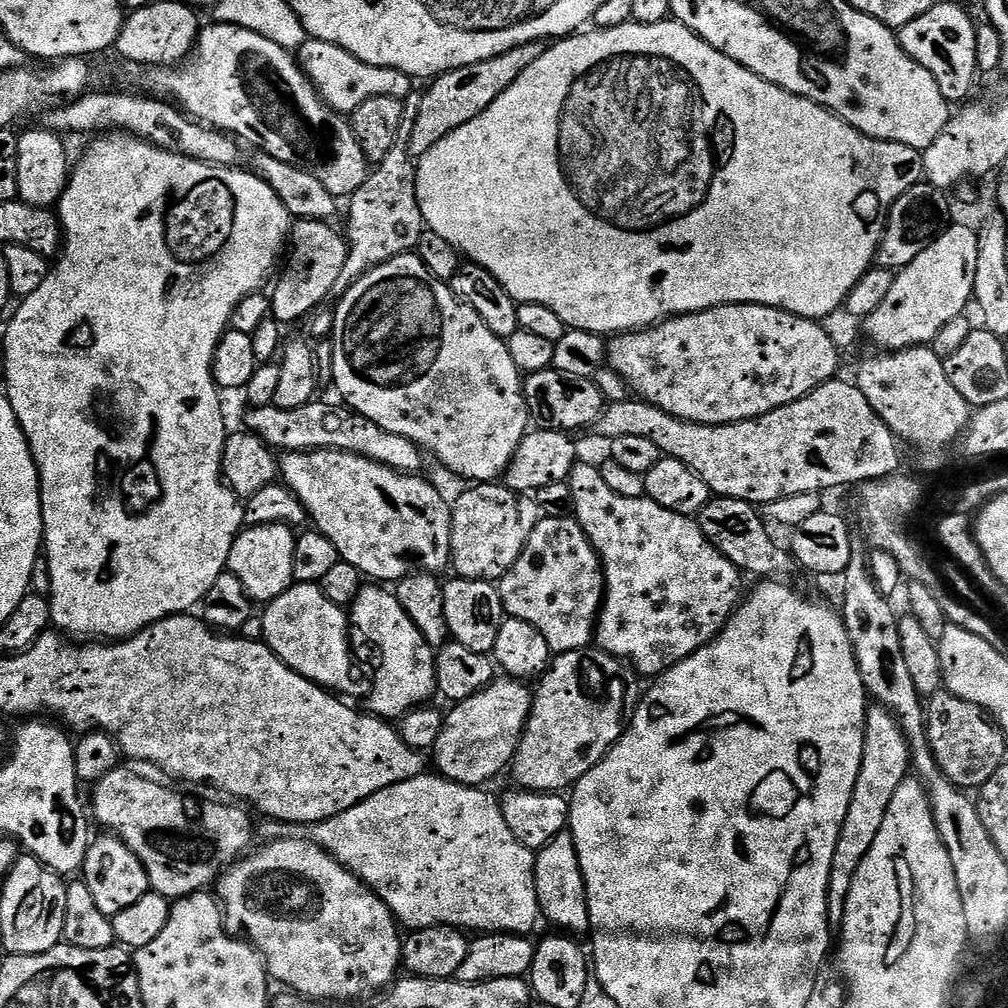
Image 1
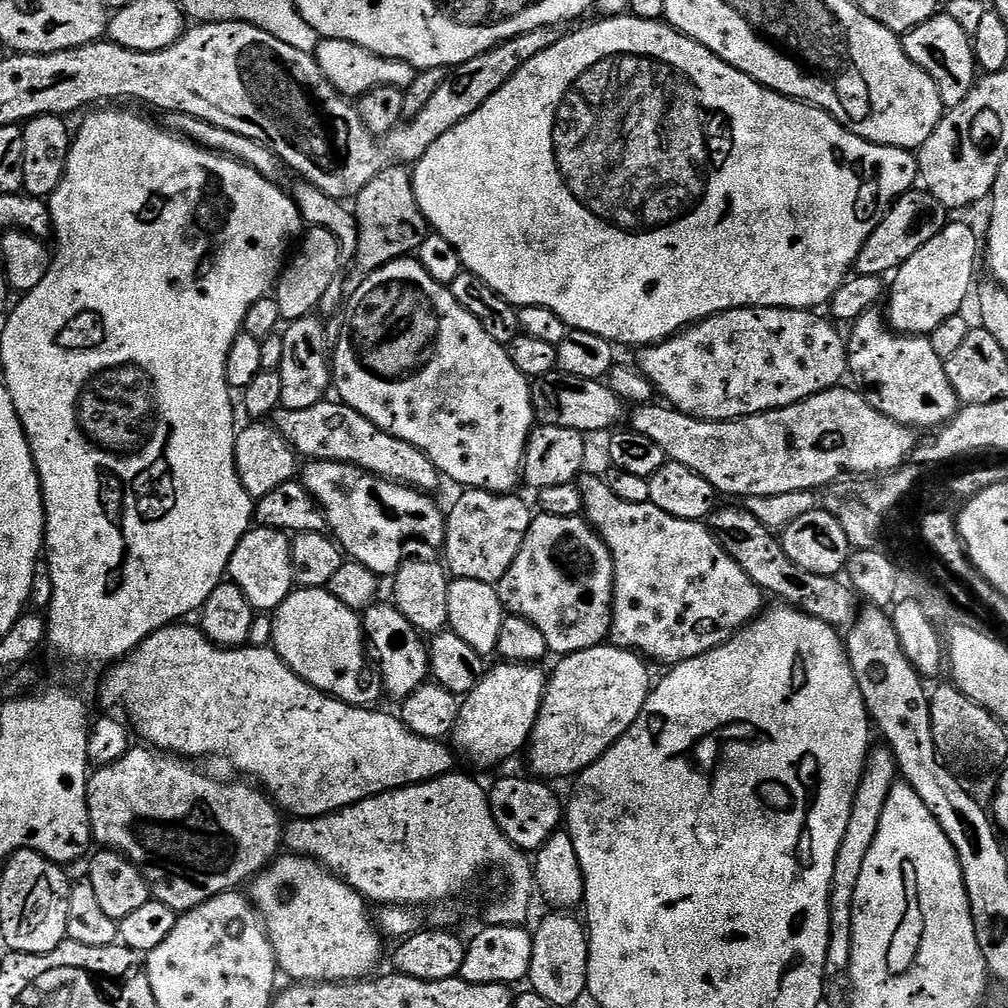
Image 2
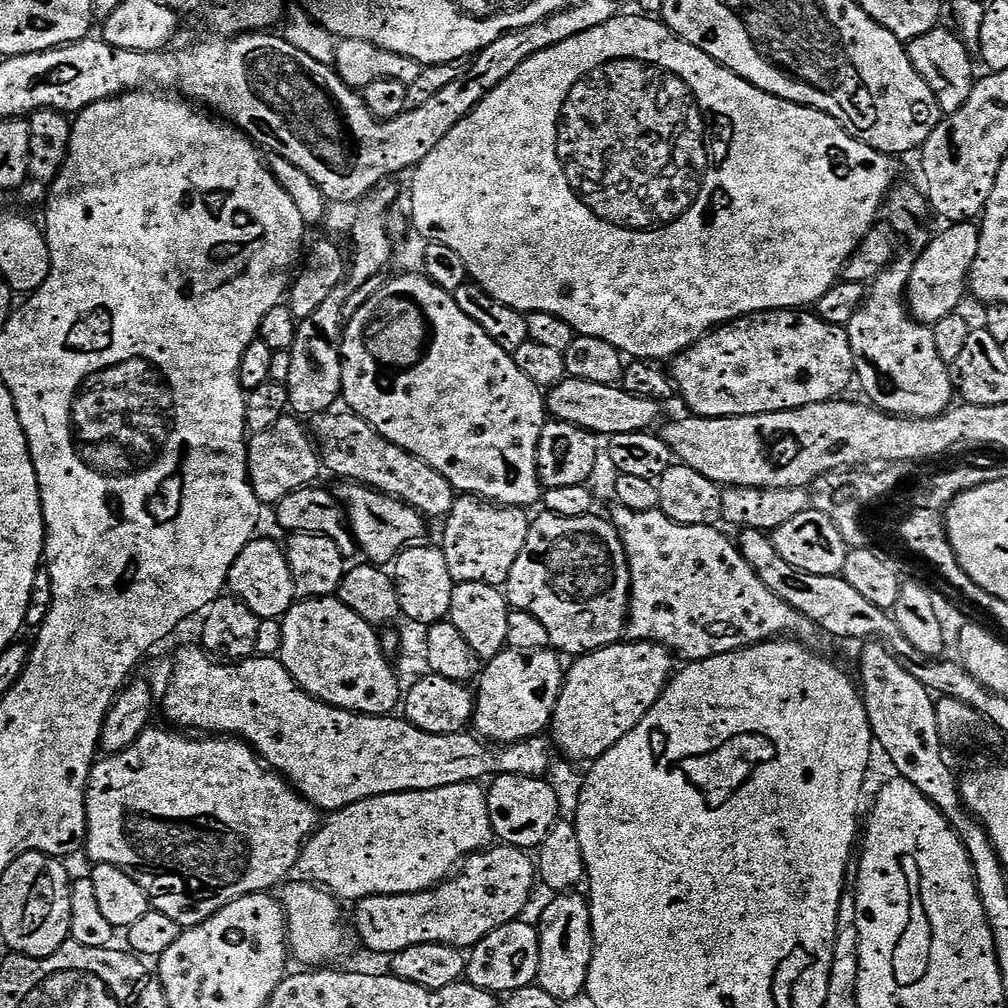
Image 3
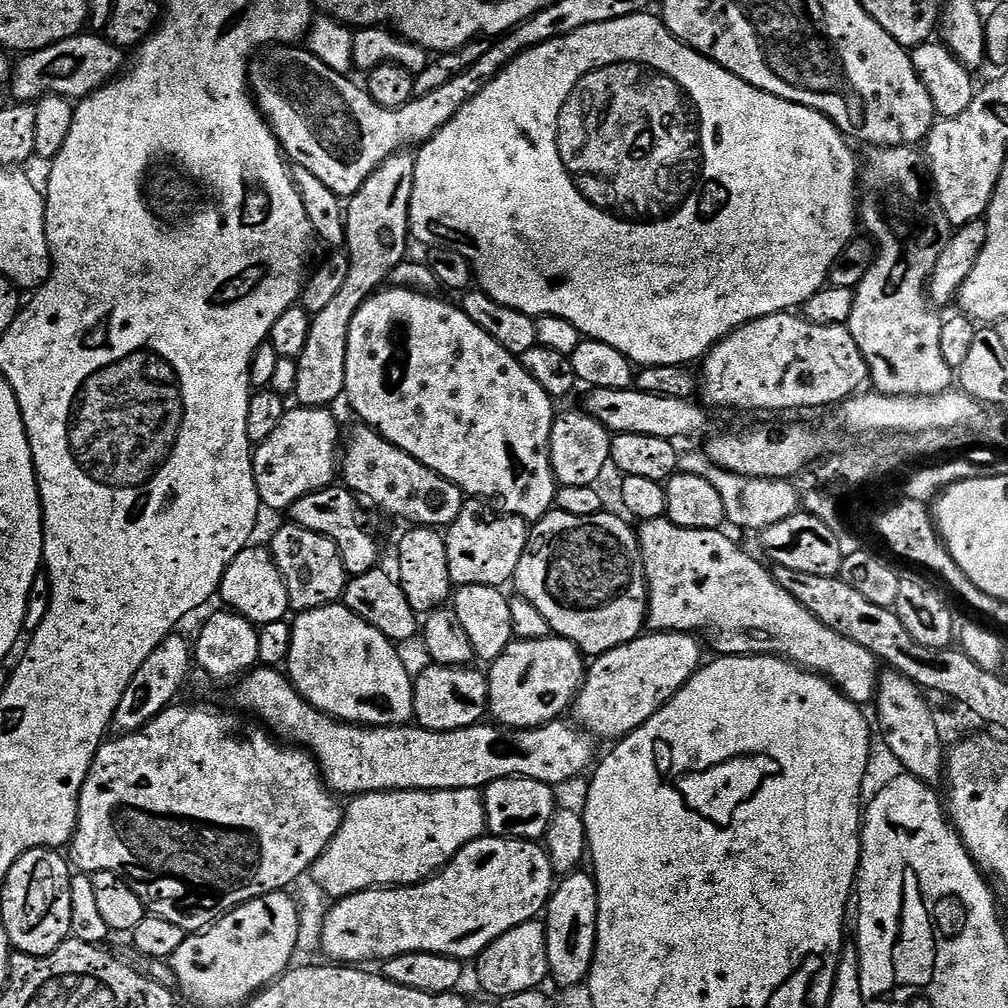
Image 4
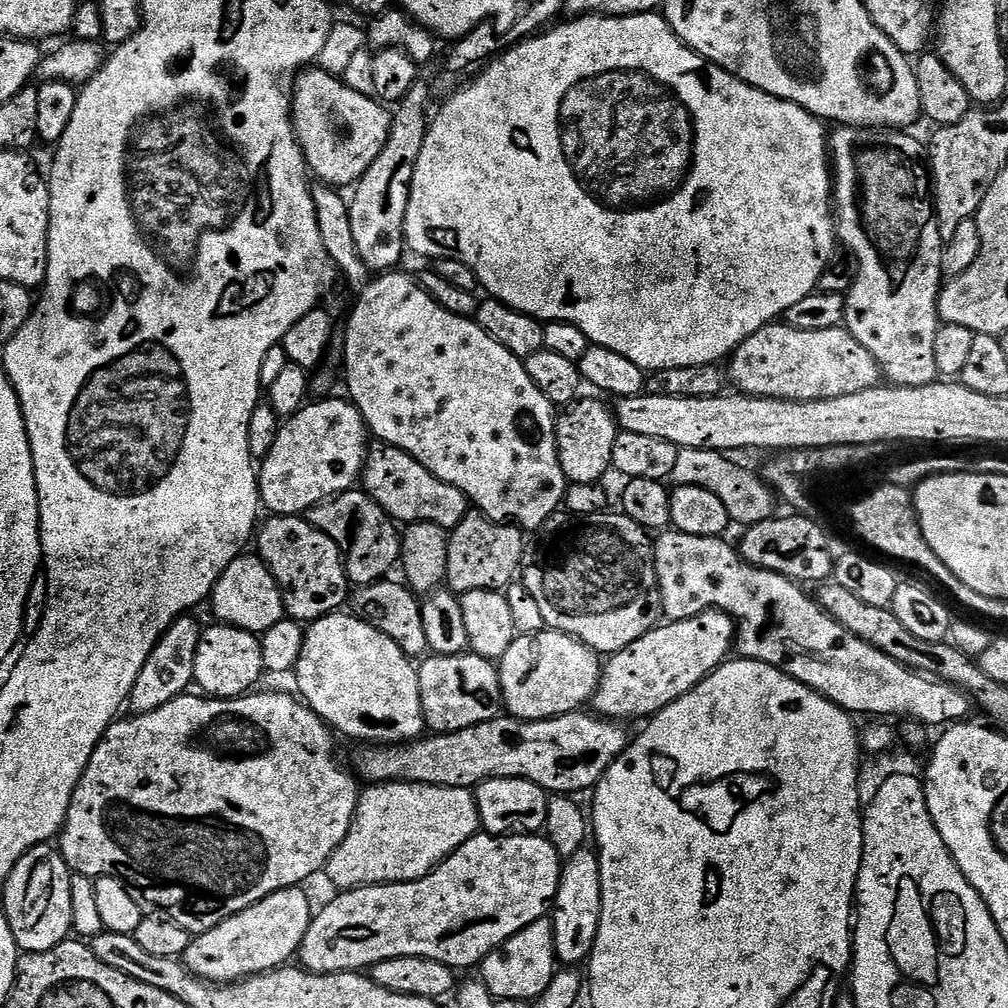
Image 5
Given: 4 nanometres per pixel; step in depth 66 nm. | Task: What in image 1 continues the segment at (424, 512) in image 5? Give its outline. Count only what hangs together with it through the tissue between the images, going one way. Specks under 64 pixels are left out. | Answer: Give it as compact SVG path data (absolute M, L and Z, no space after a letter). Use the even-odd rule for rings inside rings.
M313 402L297 408L280 408L273 403L265 404L262 408L252 406L247 409L248 417L243 427L261 436L273 449L285 450L287 453L334 448L356 452L359 456L366 456L400 472L416 474L421 471L419 468L423 466L426 456L419 444L398 434L390 434L390 430L382 430L378 422L370 422L370 418L358 414L343 403L320 403Z

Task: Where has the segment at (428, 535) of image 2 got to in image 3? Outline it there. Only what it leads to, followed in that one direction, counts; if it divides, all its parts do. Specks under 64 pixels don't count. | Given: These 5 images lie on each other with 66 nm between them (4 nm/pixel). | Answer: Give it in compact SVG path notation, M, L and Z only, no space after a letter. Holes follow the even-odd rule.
M355 482L342 487L344 488L338 492L338 498L345 506L346 519L352 536L355 538L361 553L364 552L367 555L365 557L371 563L377 566L389 565L399 555L401 549L423 537L421 535L426 530L425 517L408 504Z

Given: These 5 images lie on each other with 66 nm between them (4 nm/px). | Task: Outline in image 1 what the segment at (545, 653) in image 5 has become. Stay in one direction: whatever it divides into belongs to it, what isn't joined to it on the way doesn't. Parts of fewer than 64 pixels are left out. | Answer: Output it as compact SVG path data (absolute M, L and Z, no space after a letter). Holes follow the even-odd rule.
M515 678L493 679L478 694L470 698L453 703L452 709L447 709L442 734L438 734L438 742L434 749L436 755L435 771L443 776L445 780L453 780L459 784L470 784L473 786L487 785L487 780L492 780L500 771L507 769L516 757L516 747L520 744L520 735L524 733L524 727L528 721L528 714L532 709L532 698L534 695L527 683Z

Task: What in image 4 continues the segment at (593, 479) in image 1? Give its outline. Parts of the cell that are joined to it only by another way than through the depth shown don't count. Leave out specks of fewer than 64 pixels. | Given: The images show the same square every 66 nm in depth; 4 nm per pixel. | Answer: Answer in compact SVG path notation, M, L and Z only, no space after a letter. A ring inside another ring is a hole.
M667 518L646 520L639 525L640 556L644 560L644 577L648 583L647 627L657 632L704 632L703 639L708 639L713 653L721 656L767 654L785 657L793 664L831 680L856 704L871 705L876 699L878 683L878 661L873 652L818 622L798 598L778 586L767 567L764 569L750 553L743 552L726 533L724 530L690 530Z

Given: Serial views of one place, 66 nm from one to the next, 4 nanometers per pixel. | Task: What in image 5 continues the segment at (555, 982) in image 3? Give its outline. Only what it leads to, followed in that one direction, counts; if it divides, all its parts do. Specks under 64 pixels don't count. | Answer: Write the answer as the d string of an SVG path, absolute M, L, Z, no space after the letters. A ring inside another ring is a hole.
M585 846L578 849L572 856L567 857L566 863L561 867L560 885L556 891L554 907L550 912L556 959L561 965L580 966L592 955L592 947L600 925L601 910L600 857L591 847Z

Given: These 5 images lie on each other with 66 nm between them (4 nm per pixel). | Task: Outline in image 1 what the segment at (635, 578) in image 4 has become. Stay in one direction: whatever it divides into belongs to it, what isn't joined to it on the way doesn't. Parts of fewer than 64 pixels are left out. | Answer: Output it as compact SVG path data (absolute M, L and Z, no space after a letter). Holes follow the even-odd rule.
M566 516L542 518L538 526L534 526L518 562L514 562L510 571L498 581L498 587L505 613L529 623L542 634L552 654L573 652L593 643L596 618L604 602L604 565L600 563L600 553L594 550L582 526L575 519Z

